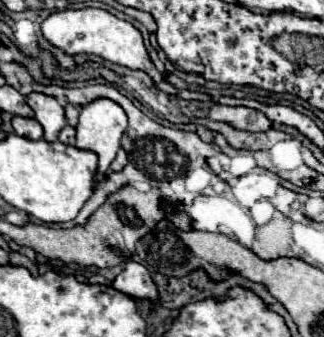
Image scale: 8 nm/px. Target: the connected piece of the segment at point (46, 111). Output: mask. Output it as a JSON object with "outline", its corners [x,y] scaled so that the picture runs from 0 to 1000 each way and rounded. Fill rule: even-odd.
{"outline":[[[93,276],[80,288],[80,306],[105,323],[111,359],[136,377],[136,412],[173,418],[185,383],[204,371],[198,318],[179,306],[179,294],[136,276]]]}

